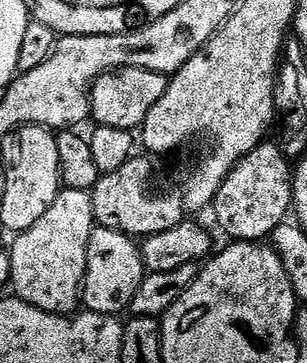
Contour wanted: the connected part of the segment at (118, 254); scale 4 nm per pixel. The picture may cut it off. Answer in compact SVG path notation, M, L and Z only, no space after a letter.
M93 227L82 281L82 304L87 311L114 317L119 317L120 312L127 313L145 275L140 249L133 237L109 228Z

